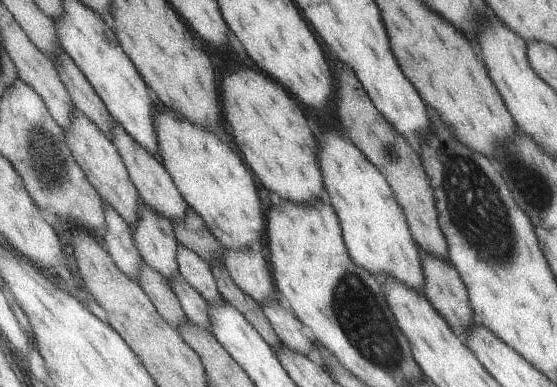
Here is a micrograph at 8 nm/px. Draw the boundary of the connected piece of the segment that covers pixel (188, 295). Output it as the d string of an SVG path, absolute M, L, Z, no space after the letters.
M177 273L170 280L170 287L178 296L183 312L189 322L210 331L210 319L208 318L208 302L205 297L191 286L181 273Z

